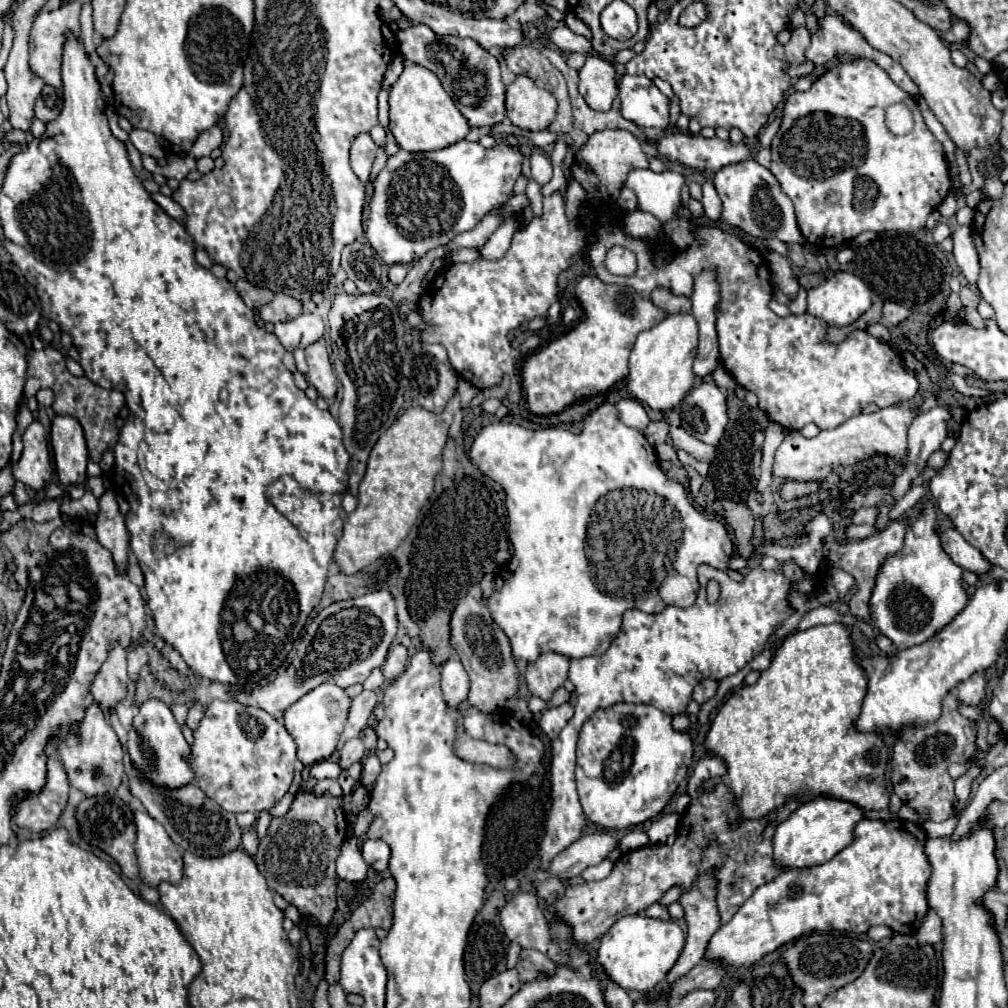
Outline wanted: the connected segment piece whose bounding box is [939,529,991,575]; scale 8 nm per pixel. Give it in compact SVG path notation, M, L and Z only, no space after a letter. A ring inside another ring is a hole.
M945 529L939 533L941 543L945 553L961 567L967 571L973 571L977 575L983 575L989 571L991 563L985 561L985 557L981 557L981 553L977 553L977 549L973 549L963 537L961 533L957 533L955 529Z

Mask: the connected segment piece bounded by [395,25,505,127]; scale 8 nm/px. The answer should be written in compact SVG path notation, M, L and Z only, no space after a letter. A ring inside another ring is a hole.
M411 25L397 31L399 51L407 61L433 71L443 89L471 127L491 127L505 119L505 85L501 81L499 61L475 41L461 37L437 37L427 25Z

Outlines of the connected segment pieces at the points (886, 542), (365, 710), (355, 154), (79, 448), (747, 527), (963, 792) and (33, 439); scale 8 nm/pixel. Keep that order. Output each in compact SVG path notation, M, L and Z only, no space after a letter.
M901 517L901 519L895 519L891 521L889 527L877 531L875 535L869 535L865 539L859 539L859 541L849 541L849 543L825 543L823 545L823 553L829 561L833 561L835 565L839 565L841 569L845 569L847 573L851 573L859 585L857 593L851 597L849 601L849 611L853 617L857 619L863 619L863 621L869 621L871 619L871 613L869 613L869 601L871 601L871 593L873 593L873 587L875 587L875 579L877 579L877 573L881 569L881 565L891 557L891 555L897 555L901 549L903 549L903 539L905 539L905 533L909 529L909 519L907 517Z
M363 691L352 700L351 709L349 709L349 719L345 725L345 731L341 735L341 741L337 745L337 751L341 751L343 743L353 737L361 737L363 729L367 725L371 709L377 705L377 693L375 691Z
M367 133L359 135L351 145L351 167L363 183L369 181L369 173L371 173L371 165L375 161L375 153L377 153L377 145L373 143L373 139Z
M57 415L51 423L51 447L59 481L79 485L87 479L87 443L81 423L69 415Z
M725 499L723 501L723 509L725 509L725 519L727 523L733 527L735 531L735 539L737 539L737 551L741 557L749 557L753 551L751 539L753 539L753 511L739 501L733 499Z
M971 767L963 777L959 777L955 781L955 795L959 799L959 805L957 805L957 811L963 811L965 809L965 803L969 799L969 793L971 793L971 785L973 785L973 779L981 773L981 767Z
M33 421L23 433L23 455L19 463L13 464L13 477L25 483L33 491L41 491L53 473L49 459L49 445L45 441L45 429L39 421Z

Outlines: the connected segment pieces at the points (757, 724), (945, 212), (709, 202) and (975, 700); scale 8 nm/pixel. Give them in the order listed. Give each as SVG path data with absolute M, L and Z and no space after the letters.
M831 623L831 625L817 625L811 627L807 631L799 631L795 635L789 635L777 649L775 659L771 661L771 667L765 669L759 677L759 681L755 685L743 685L737 691L733 691L733 695L723 703L723 707L719 709L713 727L709 729L709 735L705 739L707 749L721 757L727 763L727 775L723 777L723 781L733 789L735 799L739 803L739 807L743 807L743 817L747 819L757 819L767 815L769 811L777 809L779 805L783 805L789 797L797 797L801 801L809 801L809 797L817 797L821 793L829 795L829 797L841 797L845 801L853 801L855 805L861 805L863 809L873 809L873 811L881 811L881 809L889 809L889 791L887 791L887 783L885 783L885 771L887 771L887 763L889 763L889 755L891 749L887 747L887 743L883 741L881 733L877 731L859 731L855 721L861 715L861 707L863 707L863 699L867 693L867 683L869 677L863 671L863 667L857 663L857 647L853 643L851 631L843 625L843 623Z
M949 193L947 198L945 198L941 205L939 205L938 211L942 216L947 217L956 213L958 204L955 197L955 194Z
M709 181L703 185L701 203L703 203L705 215L709 217L709 221L717 221L721 217L721 201L719 201L719 197L717 197L717 193L715 193L715 189L713 189L713 185Z
M975 673L967 681L957 685L959 701L963 701L967 705L973 705L973 707L977 707L985 701L985 691L987 691L987 683L985 683L983 673Z

